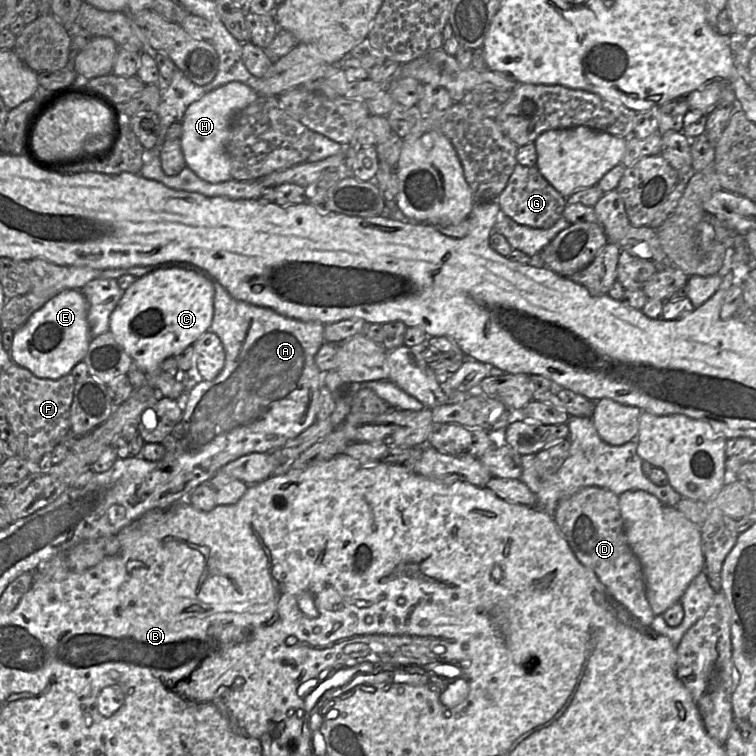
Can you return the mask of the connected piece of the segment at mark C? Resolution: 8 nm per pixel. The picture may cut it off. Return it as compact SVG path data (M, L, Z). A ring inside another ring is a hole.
M160 268L137 278L110 315L109 331L116 342L143 369L147 383L161 390L166 398L177 400L185 388L161 370L161 363L209 331L214 314L214 282L195 271Z

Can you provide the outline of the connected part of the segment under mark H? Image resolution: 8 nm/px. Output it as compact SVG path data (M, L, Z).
M237 81L229 82L207 93L193 102L182 120L182 134L179 138L186 167L199 178L209 183L223 183L232 179L231 163L226 150L234 116L253 103L259 94Z

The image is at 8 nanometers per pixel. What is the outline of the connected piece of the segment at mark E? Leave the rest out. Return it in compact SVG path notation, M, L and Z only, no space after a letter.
M65 290L54 296L41 309L34 312L21 328L14 331L12 348L8 352L12 362L28 369L38 378L59 379L70 374L75 365L83 361L92 340L87 314L88 303L81 290Z

